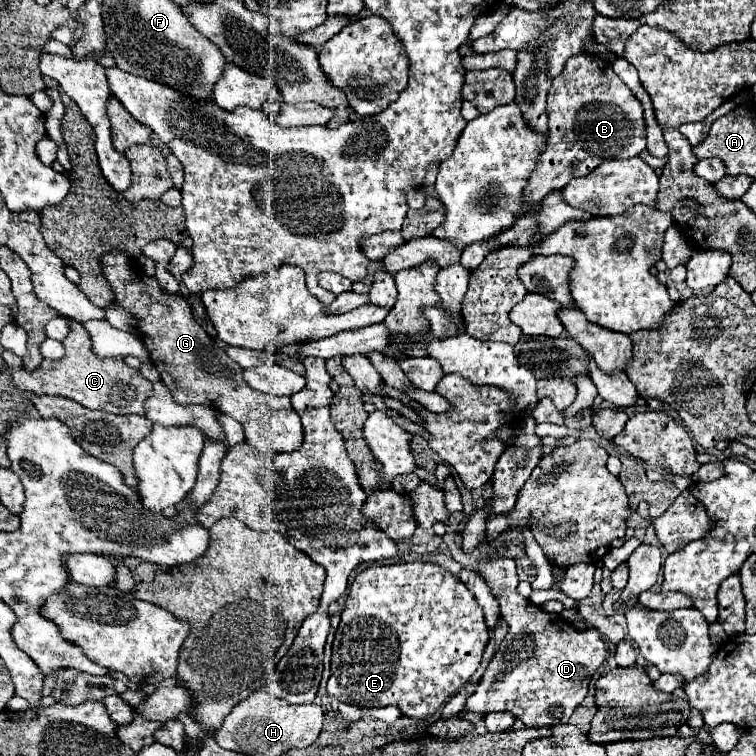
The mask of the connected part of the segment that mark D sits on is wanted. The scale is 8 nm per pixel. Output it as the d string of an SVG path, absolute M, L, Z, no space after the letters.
M495 553L489 557L479 559L479 573L487 579L487 585L491 587L493 595L499 601L501 607L501 617L507 621L509 631L491 659L485 675L481 677L477 691L467 699L467 709L469 711L479 711L479 713L497 713L497 711L507 711L513 713L517 719L521 719L527 727L553 727L567 723L573 709L585 699L587 687L589 687L589 677L601 667L601 663L607 657L605 643L601 639L601 633L597 629L575 629L569 621L565 621L557 613L547 613L543 607L531 603L531 599L525 599L517 591L517 571L515 571L515 561Z

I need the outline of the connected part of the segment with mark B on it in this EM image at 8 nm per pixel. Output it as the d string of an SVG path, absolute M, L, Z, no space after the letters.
M593 53L573 55L565 63L563 71L553 79L553 85L547 95L547 115L549 115L549 145L547 151L541 155L541 161L525 189L525 199L529 205L543 201L543 197L549 191L563 189L571 179L589 175L597 165L601 165L607 159L631 159L637 157L647 147L641 103L633 97L627 85L613 73L611 63L601 61Z

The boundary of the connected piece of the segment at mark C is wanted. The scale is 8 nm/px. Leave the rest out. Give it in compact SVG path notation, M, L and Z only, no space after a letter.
M69 319L69 335L63 339L63 347L63 359L41 361L39 369L35 371L27 371L25 367L3 367L3 371L11 373L19 389L31 391L35 395L63 395L89 409L99 409L115 415L143 415L143 401L151 395L153 389L151 381L147 381L139 369L131 369L121 357L97 357L93 349L89 349L89 333L85 333L85 327L73 319Z

